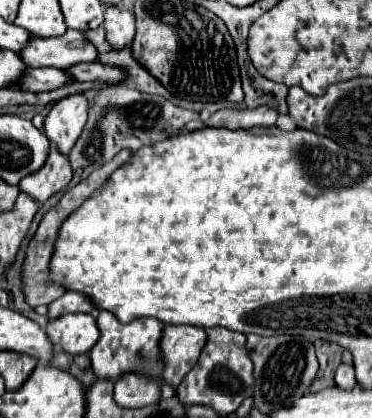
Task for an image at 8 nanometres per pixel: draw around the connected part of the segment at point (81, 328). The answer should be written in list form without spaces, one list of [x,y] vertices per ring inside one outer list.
[[[69,313],[65,317],[49,321],[45,331],[57,349],[71,355],[89,353],[99,339],[97,321],[91,313]]]

